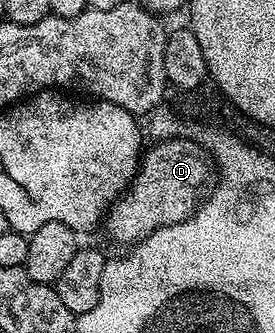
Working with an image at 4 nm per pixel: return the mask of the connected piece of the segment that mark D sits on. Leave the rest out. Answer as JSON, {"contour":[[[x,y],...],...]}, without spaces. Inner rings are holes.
{"contour":[[[176,137],[148,146],[130,187],[107,212],[105,228],[119,243],[134,245],[157,229],[188,219],[213,183],[213,160],[202,142]],[[212,175],[212,179],[211,179]],[[204,190],[204,191],[203,191]]]}

